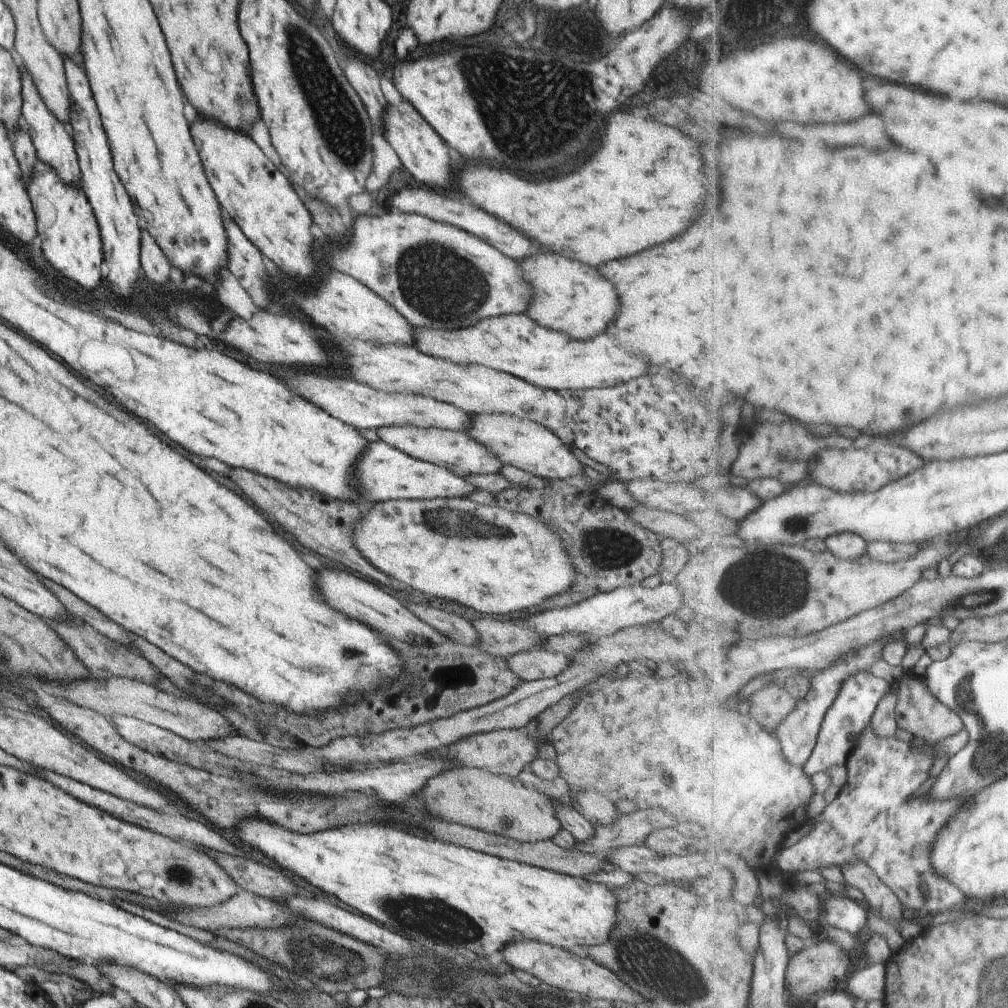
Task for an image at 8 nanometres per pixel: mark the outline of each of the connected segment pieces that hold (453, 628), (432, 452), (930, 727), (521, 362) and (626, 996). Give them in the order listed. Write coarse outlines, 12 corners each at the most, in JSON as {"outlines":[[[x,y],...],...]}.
{"outlines":[[[405,601],[417,620],[447,643],[475,645],[477,632],[465,618]],[[389,425],[379,441],[453,472],[497,473],[501,461],[463,431]],[[920,676],[898,680],[899,728],[928,743],[964,729]],[[524,313],[413,330],[413,348],[539,388],[605,388],[647,362]],[[527,940],[500,952],[511,970],[610,1003],[645,1003],[611,970]]]}

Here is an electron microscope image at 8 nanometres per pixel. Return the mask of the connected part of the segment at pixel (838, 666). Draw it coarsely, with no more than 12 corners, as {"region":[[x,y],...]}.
{"region":[[885,636],[873,646],[810,676],[811,686],[776,737],[783,756],[803,766],[817,746],[827,710],[845,678],[883,658]]}

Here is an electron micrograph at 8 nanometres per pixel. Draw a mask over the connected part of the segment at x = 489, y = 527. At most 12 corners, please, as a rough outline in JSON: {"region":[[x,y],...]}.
{"region":[[461,498],[373,503],[381,572],[515,616],[575,582],[529,514]]}

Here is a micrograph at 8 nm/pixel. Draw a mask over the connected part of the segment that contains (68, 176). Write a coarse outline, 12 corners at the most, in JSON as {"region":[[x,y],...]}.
{"region":[[19,66],[21,121],[36,160],[63,184],[79,167],[68,124],[55,120]]}

